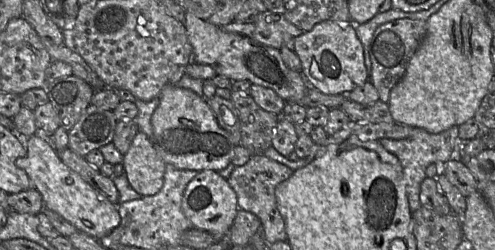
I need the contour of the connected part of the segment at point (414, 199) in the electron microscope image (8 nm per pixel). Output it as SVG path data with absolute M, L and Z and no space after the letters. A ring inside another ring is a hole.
M452 127L440 133L429 133L423 129L414 128L411 136L406 139L384 138L379 140L379 142L387 151L394 154L400 162L403 172L404 188L411 212L422 206L419 193L421 182L426 177L426 167L438 161L446 163L451 160L455 145L461 143L458 138L458 127Z

